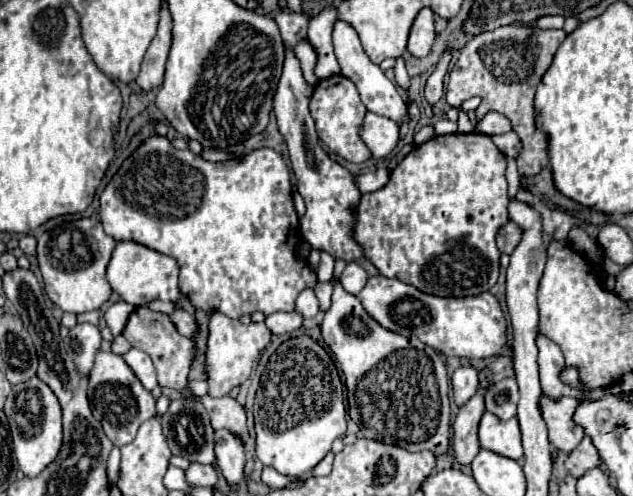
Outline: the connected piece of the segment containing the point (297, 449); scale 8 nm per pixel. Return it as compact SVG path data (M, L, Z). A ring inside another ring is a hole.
M309 336L285 340L271 356L255 396L255 454L263 466L297 478L311 472L331 450L335 438L345 434L343 384L329 354Z

